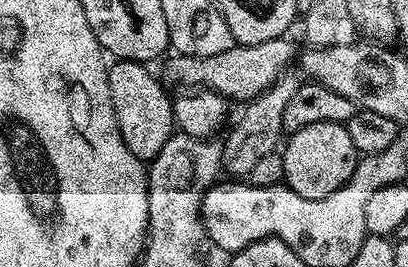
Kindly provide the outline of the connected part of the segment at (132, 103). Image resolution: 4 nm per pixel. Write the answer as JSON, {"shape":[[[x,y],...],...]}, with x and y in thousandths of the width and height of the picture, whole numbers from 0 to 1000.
{"shape":[[[297,225],[272,228],[265,247],[265,345],[275,360],[275,404],[294,509],[314,569],[324,569],[324,584],[333,584],[353,614],[375,607],[392,554],[402,554],[402,539],[412,539],[412,524],[431,494],[419,356],[407,356],[409,326],[377,296],[368,258],[365,243],[346,232]]]}

